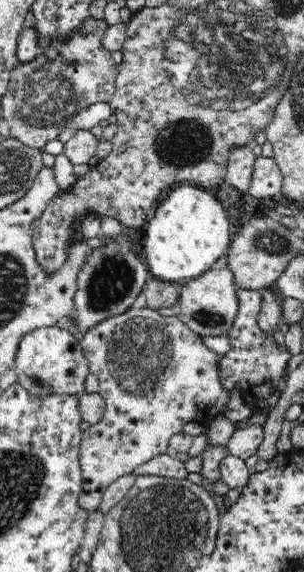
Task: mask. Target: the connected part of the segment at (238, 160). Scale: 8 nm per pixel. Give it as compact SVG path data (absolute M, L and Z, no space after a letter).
M242 145L242 147L229 149L229 163L225 179L241 193L247 193L250 189L252 169L257 159L251 148L251 145Z

